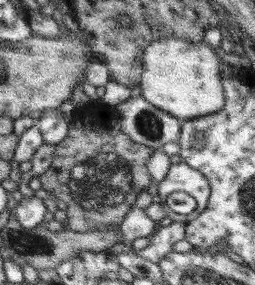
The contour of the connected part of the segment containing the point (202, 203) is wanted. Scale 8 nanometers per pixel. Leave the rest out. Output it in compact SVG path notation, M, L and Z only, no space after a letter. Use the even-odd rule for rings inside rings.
M181 161L177 164L171 164L167 176L159 183L157 194L161 197L160 205L165 210L167 217L171 218L172 222L184 222L187 224L195 217L199 216L200 212L207 206L211 192L209 179L191 168L189 164ZM173 192L187 192L195 198L197 207L194 211L187 215L177 214L167 206L167 196Z

